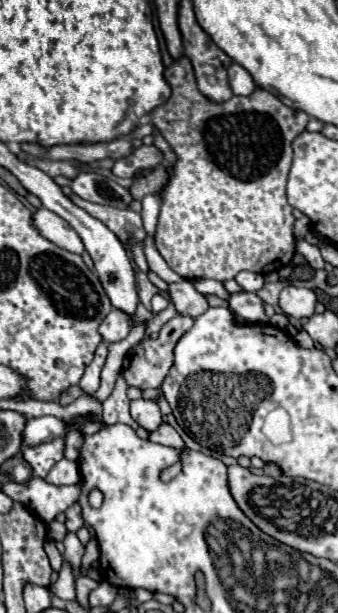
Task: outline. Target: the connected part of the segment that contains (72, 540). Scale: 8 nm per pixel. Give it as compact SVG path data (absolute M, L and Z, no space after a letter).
M68 531L68 533L66 533L66 537L64 537L64 547L66 547L64 557L72 563L74 573L78 575L78 571L80 571L80 559L82 559L82 553L84 553L84 545L82 545L82 543L80 543L80 539L76 537L76 533Z

